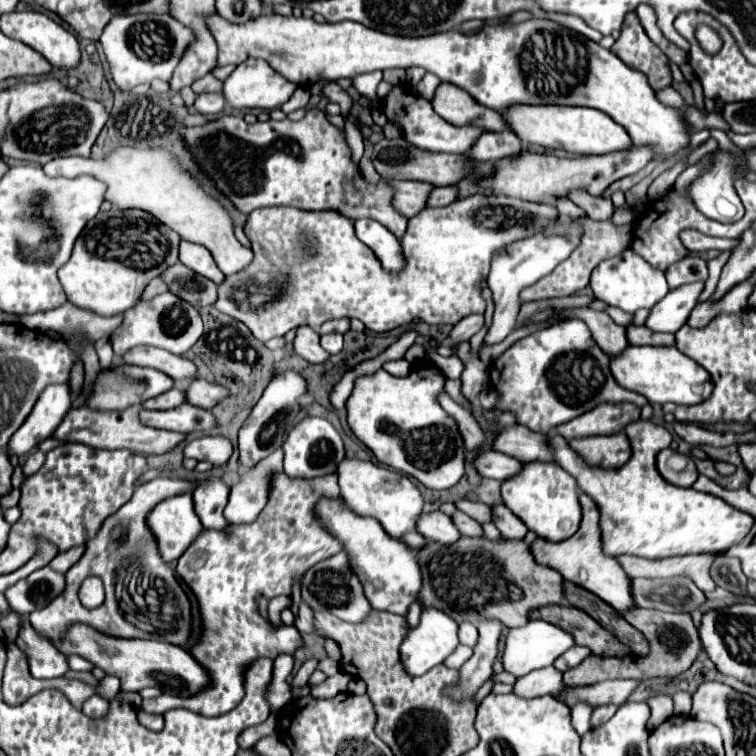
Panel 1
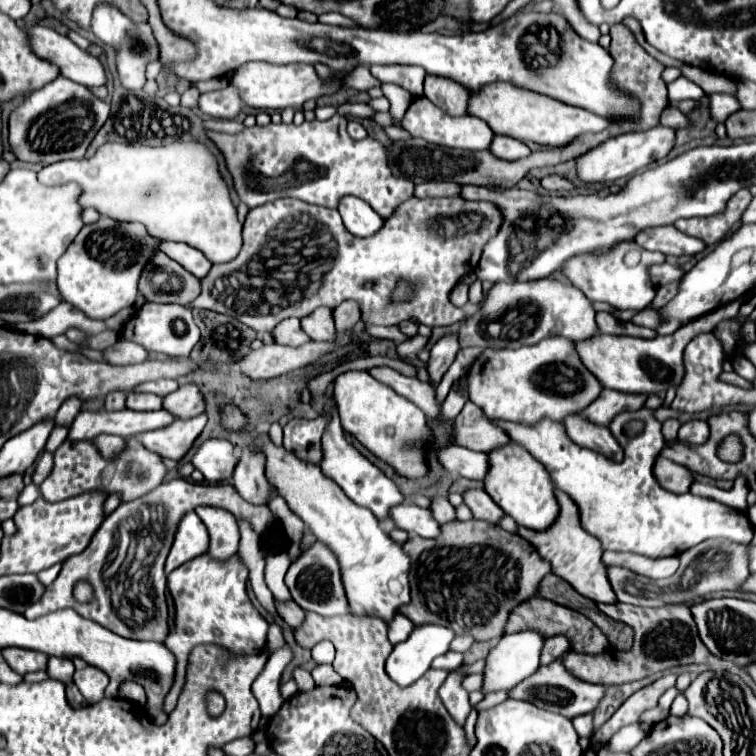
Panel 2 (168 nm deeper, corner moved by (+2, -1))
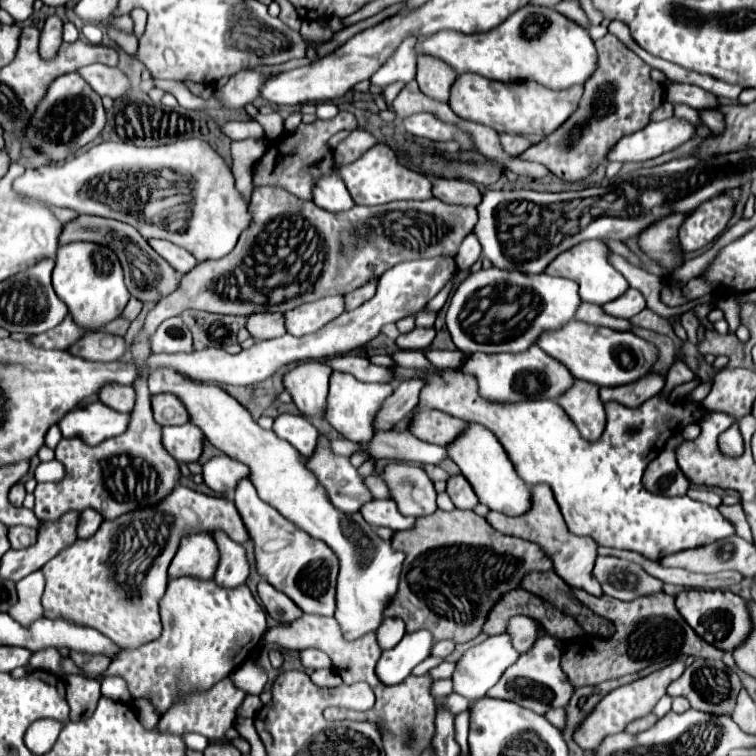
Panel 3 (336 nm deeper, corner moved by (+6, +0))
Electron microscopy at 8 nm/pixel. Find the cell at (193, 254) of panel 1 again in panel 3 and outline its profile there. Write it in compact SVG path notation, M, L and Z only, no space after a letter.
M149 239L149 245L151 245L163 259L167 259L167 263L169 263L175 271L179 271L181 275L189 273L189 271L197 265L195 257L193 257L189 251L177 247L177 245L169 243L169 241L163 241L163 239Z

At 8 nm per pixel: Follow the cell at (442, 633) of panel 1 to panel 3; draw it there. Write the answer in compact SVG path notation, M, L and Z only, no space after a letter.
M429 631L407 633L393 649L381 653L377 661L377 675L385 685L397 685L411 675L411 669L429 657L433 637Z

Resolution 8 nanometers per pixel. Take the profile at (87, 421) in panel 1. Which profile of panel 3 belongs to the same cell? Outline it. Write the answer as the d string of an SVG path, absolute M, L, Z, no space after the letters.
M185 423L179 427L163 427L163 447L179 463L199 461L203 453L203 433L199 427Z

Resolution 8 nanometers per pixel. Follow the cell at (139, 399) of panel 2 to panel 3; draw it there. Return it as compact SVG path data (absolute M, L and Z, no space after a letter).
M107 383L99 391L99 399L115 411L129 413L135 405L135 391L133 391L133 387L125 387L119 383Z

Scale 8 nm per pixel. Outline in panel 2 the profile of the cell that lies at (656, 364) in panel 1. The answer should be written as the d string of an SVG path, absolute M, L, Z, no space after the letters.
M733 300L721 308L715 308L713 312L699 316L697 320L691 320L689 324L681 326L671 336L657 336L653 340L643 338L631 338L631 336L609 336L599 334L597 338L575 342L575 348L583 360L583 364L597 376L597 380L603 384L603 388L625 392L625 394L661 394L669 386L679 386L685 378L685 364L683 364L683 350L685 344L689 344L691 336L697 336L699 332L715 330L715 326L723 320L739 320L743 326L749 316L739 314L739 302Z

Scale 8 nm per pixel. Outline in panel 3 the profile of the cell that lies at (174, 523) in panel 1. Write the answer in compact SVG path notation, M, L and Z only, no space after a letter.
M207 533L183 537L181 547L169 565L169 579L193 575L195 579L213 581L213 571L217 571L217 545L213 537Z

